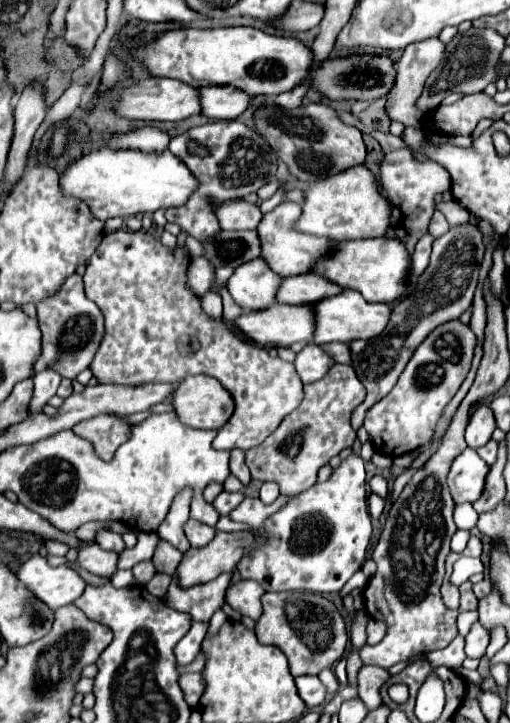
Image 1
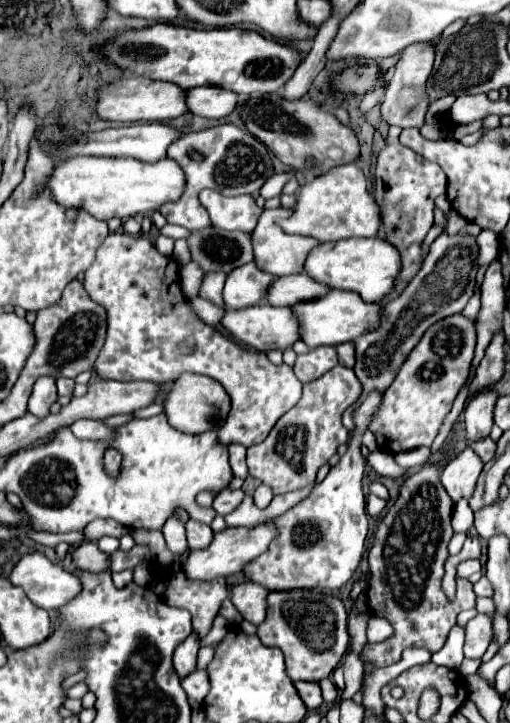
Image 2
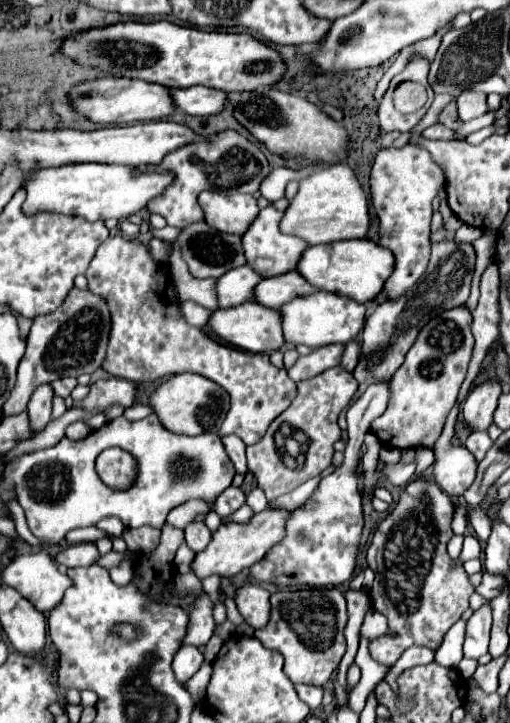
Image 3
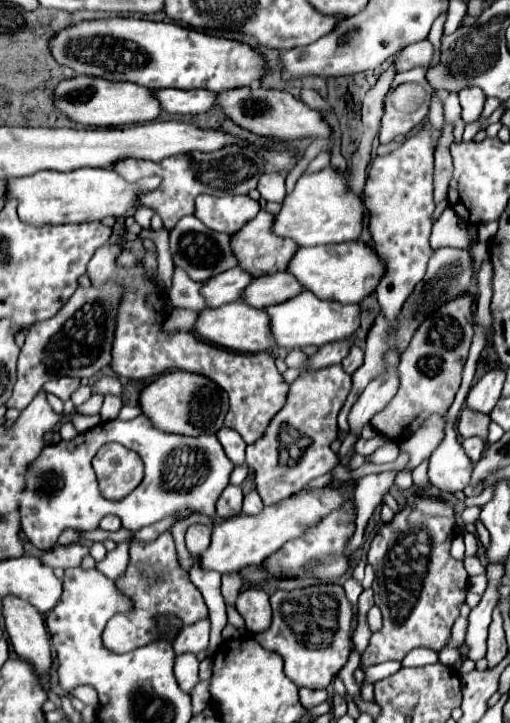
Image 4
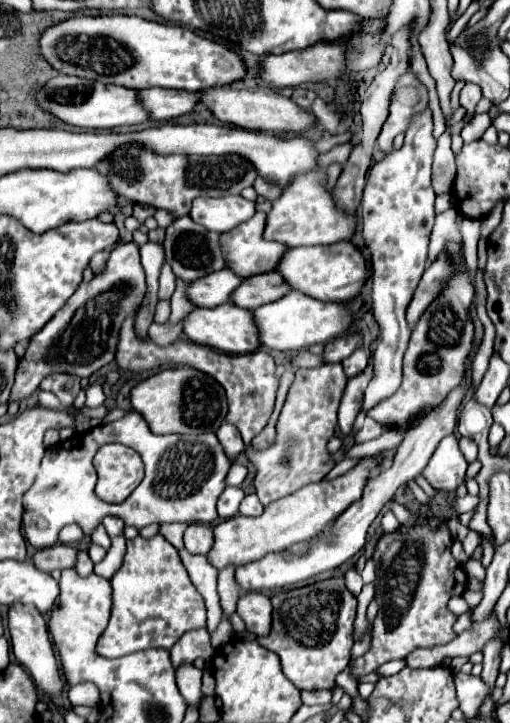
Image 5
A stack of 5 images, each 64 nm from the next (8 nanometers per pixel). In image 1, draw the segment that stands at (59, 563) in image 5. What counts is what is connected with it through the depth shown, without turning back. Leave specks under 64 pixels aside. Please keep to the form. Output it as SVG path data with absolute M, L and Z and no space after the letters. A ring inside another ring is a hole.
M82 544L78 550L78 564L96 576L112 576L116 562L118 554L102 550L98 544Z

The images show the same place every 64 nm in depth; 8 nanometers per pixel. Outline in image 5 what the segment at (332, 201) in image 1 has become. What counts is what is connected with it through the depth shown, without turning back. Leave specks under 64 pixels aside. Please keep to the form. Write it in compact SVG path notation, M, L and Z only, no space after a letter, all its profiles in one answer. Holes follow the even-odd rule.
M310 172L298 176L282 194L272 202L272 210L266 214L264 238L280 242L288 248L296 246L318 246L334 244L340 240L350 240L354 232L354 214L342 214L334 208L332 194L326 190L326 174Z

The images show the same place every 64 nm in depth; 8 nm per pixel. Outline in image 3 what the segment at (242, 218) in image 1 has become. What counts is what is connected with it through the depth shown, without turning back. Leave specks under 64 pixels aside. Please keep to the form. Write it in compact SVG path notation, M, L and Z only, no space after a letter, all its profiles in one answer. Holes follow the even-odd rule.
M202 192L198 203L209 226L217 232L230 234L244 234L260 212L256 198L250 194Z

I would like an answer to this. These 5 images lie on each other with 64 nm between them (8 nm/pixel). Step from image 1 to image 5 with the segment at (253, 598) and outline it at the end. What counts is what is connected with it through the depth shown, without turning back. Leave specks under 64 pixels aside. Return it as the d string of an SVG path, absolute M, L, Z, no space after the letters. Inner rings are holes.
M250 592L238 600L238 616L244 620L246 630L260 636L268 636L270 632L270 614L272 604L270 598L262 592Z

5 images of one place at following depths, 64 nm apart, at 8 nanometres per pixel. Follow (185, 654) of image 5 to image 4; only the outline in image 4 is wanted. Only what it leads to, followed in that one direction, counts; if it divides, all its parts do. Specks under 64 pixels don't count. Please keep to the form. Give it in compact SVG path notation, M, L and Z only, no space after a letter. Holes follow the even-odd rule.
M200 620L192 626L186 626L174 640L174 654L180 656L180 652L192 652L192 654L200 654L206 652L206 656L210 658L208 652L208 632L210 632L210 622Z

